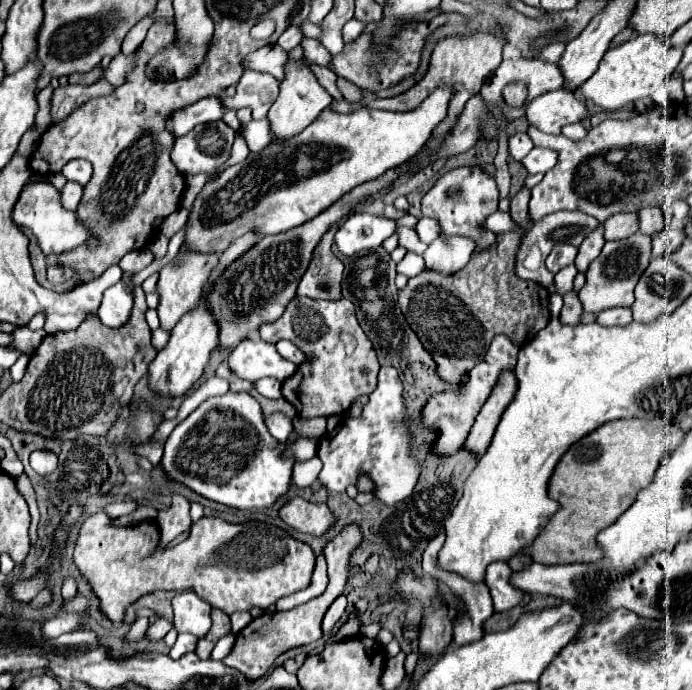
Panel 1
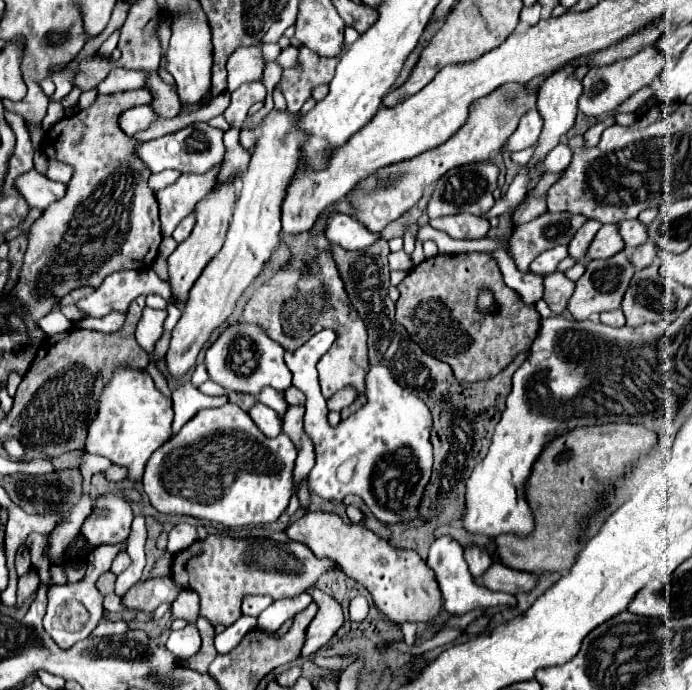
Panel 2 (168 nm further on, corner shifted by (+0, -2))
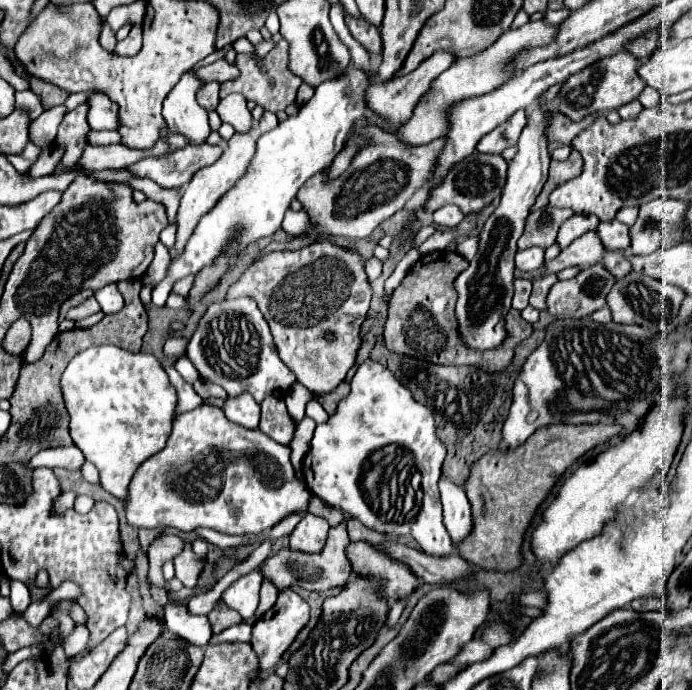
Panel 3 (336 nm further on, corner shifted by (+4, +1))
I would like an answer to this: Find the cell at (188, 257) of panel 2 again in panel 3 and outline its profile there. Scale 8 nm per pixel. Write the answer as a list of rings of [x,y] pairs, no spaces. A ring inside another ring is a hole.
[[[264,112],[260,122],[254,124],[248,132],[244,134],[234,134],[228,142],[226,142],[226,150],[220,156],[220,160],[216,160],[212,166],[198,170],[192,180],[188,182],[188,186],[182,188],[182,202],[180,202],[180,210],[176,216],[176,224],[178,224],[178,236],[176,236],[176,250],[184,250],[184,242],[188,242],[188,238],[192,236],[192,230],[196,228],[196,222],[200,222],[200,218],[204,214],[208,214],[208,210],[212,210],[212,206],[216,206],[216,202],[224,196],[224,190],[228,190],[228,186],[232,186],[232,182],[236,182],[236,178],[240,178],[240,174],[244,174],[244,166],[248,166],[248,158],[252,158],[252,150],[256,150],[256,138],[260,138],[264,132],[272,130],[278,126],[278,118],[272,112]]]

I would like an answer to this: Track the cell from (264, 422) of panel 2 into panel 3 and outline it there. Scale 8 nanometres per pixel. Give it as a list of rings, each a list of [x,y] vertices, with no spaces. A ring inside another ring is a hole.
[[[248,392],[236,398],[226,398],[222,410],[230,422],[244,428],[256,428],[260,422],[260,406]]]

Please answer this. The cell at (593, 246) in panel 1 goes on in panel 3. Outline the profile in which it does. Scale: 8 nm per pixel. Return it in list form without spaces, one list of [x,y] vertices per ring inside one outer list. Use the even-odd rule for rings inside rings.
[[[594,214],[572,216],[572,218],[568,218],[568,220],[560,226],[560,232],[558,232],[556,242],[560,244],[560,248],[564,248],[564,246],[568,246],[570,242],[574,242],[576,238],[580,238],[582,234],[586,234],[586,232],[590,232],[590,230],[596,230],[598,224],[600,224],[600,220],[598,220]]]

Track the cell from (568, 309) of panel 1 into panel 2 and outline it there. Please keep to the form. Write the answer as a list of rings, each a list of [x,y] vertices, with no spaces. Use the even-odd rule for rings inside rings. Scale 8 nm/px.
[[[560,271],[544,277],[544,299],[554,315],[566,311],[566,305],[574,293],[574,283]]]

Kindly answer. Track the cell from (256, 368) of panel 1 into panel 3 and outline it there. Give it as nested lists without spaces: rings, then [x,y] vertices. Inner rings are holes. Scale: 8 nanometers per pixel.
[[[252,298],[212,302],[188,340],[186,356],[198,370],[200,378],[222,386],[228,396],[250,392],[256,402],[262,402],[274,392],[276,396],[284,396],[296,382],[292,370],[280,360],[270,328]]]

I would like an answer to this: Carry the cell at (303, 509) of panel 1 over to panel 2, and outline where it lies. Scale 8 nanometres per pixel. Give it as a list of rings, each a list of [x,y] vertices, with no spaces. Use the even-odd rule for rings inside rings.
[[[306,513],[284,531],[292,541],[304,543],[316,557],[332,559],[344,573],[358,579],[372,595],[376,607],[394,623],[430,623],[442,609],[436,575],[412,549],[396,549],[364,525],[348,525],[336,513]]]

